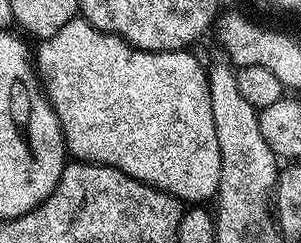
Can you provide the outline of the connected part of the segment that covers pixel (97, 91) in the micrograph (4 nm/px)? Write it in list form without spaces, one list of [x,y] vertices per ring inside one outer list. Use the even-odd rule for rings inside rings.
[[[83,19],[66,23],[66,27],[62,27],[62,31],[58,31],[52,37],[43,38],[37,45],[40,46],[37,47],[36,51],[34,49],[34,68],[44,90],[44,95],[52,104],[52,110],[56,112],[60,120],[65,150],[75,160],[88,161],[91,165],[114,167],[142,183],[161,189],[164,193],[169,193],[171,197],[177,197],[182,203],[208,203],[215,198],[220,182],[218,135],[214,135],[214,115],[210,111],[208,75],[205,66],[200,66],[199,59],[192,54],[192,51],[151,53],[145,49],[135,49],[133,45],[128,44],[120,37],[115,37],[112,33],[103,33],[102,30],[95,29],[90,22]]]

